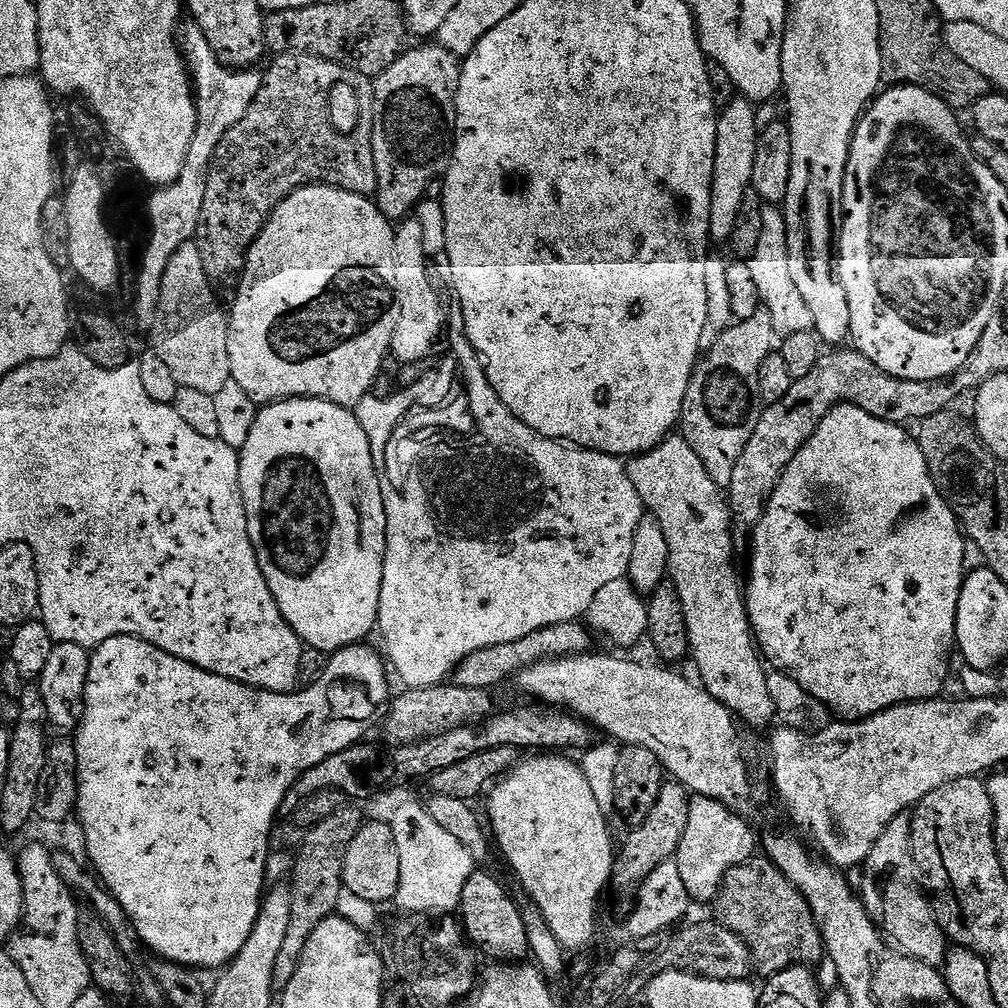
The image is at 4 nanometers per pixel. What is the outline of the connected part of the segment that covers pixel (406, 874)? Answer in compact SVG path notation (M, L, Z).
M427 810L396 812L390 817L394 842L398 842L398 859L402 862L402 878L394 904L404 912L424 916L427 912L455 913L460 906L460 895L474 871L472 855L453 838Z

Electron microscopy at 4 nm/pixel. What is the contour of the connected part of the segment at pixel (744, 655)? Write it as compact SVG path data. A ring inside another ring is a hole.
M680 434L669 436L654 450L631 457L626 467L647 515L658 518L658 526L662 526L662 534L666 534L666 546L670 550L668 576L670 583L678 590L678 598L682 598L682 610L686 610L690 660L696 663L699 683L715 700L722 702L722 706L729 708L737 721L745 725L748 723L752 728L766 727L776 720L768 685L769 669L752 634L741 577L740 580L736 577L736 564L732 561L734 517L725 493L714 482L714 478L706 474L706 466L702 466L702 458L694 454L694 446L690 446L690 442L686 442Z

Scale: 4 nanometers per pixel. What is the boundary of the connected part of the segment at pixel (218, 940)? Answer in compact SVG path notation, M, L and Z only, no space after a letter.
M136 636L110 638L91 653L84 716L74 733L78 754L75 815L85 830L88 846L86 856L88 860L92 859L91 867L100 882L122 906L122 910L126 910L134 930L140 936L141 945L147 951L149 948L156 952L152 954L159 959L185 964L188 968L220 970L231 964L242 946L246 946L246 938L250 938L254 922L258 922L260 906L264 903L268 857L273 847L272 827L278 824L279 808L287 792L298 782L298 778L302 778L302 774L306 774L306 770L310 770L310 766L318 766L318 762L330 758L330 754L338 754L338 750L346 750L361 743L367 737L364 735L375 724L377 727L388 715L394 699L394 691L388 685L389 669L386 667L385 657L379 651L376 653L374 649L367 648L368 646L361 642L331 653L326 670L320 675L318 686L290 692L267 692L261 688L246 686L242 682L234 682L230 678L222 678L218 674L210 674L182 658L174 658L174 654L166 654L166 650L139 640Z

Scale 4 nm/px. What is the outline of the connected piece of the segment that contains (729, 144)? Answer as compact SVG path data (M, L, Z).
M737 98L730 102L730 106L719 109L716 117L716 153L708 231L713 241L731 241L734 234L734 221L738 218L738 210L742 210L744 195L752 183L756 139L759 137L760 127L756 124L756 108L751 100Z

